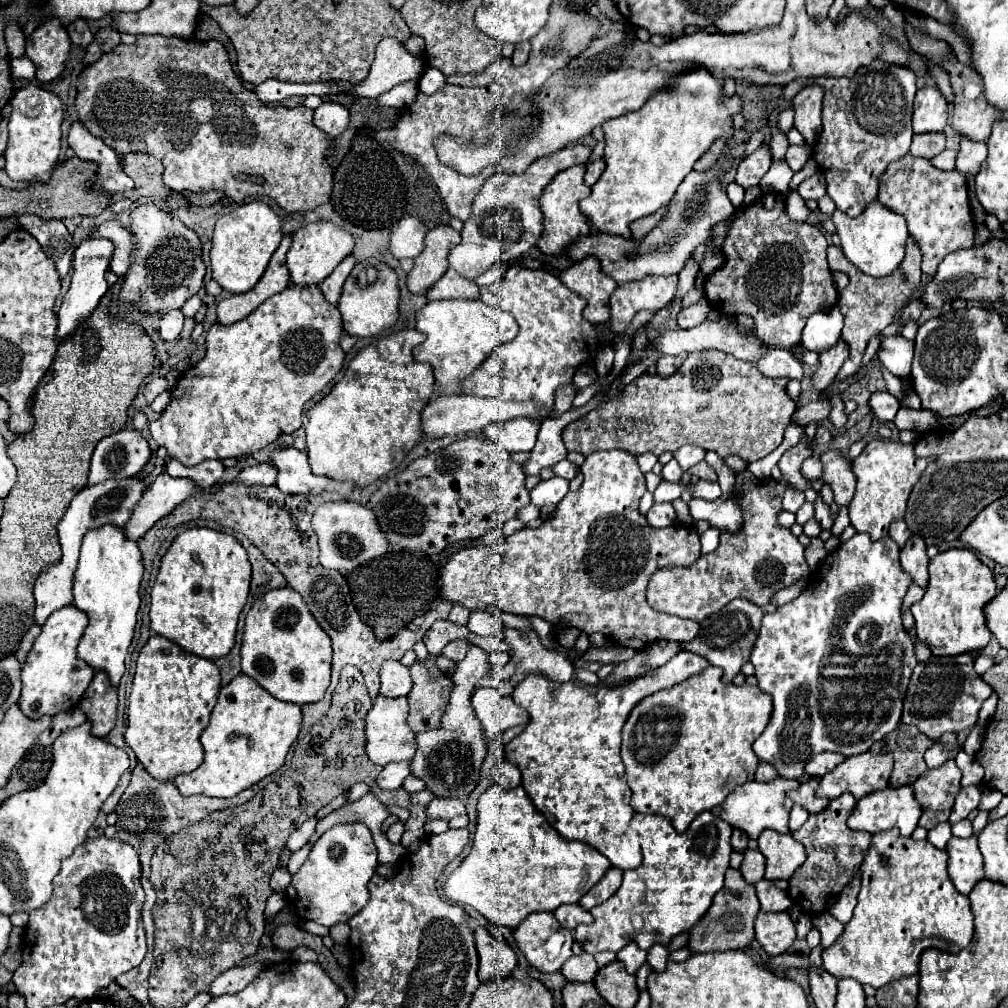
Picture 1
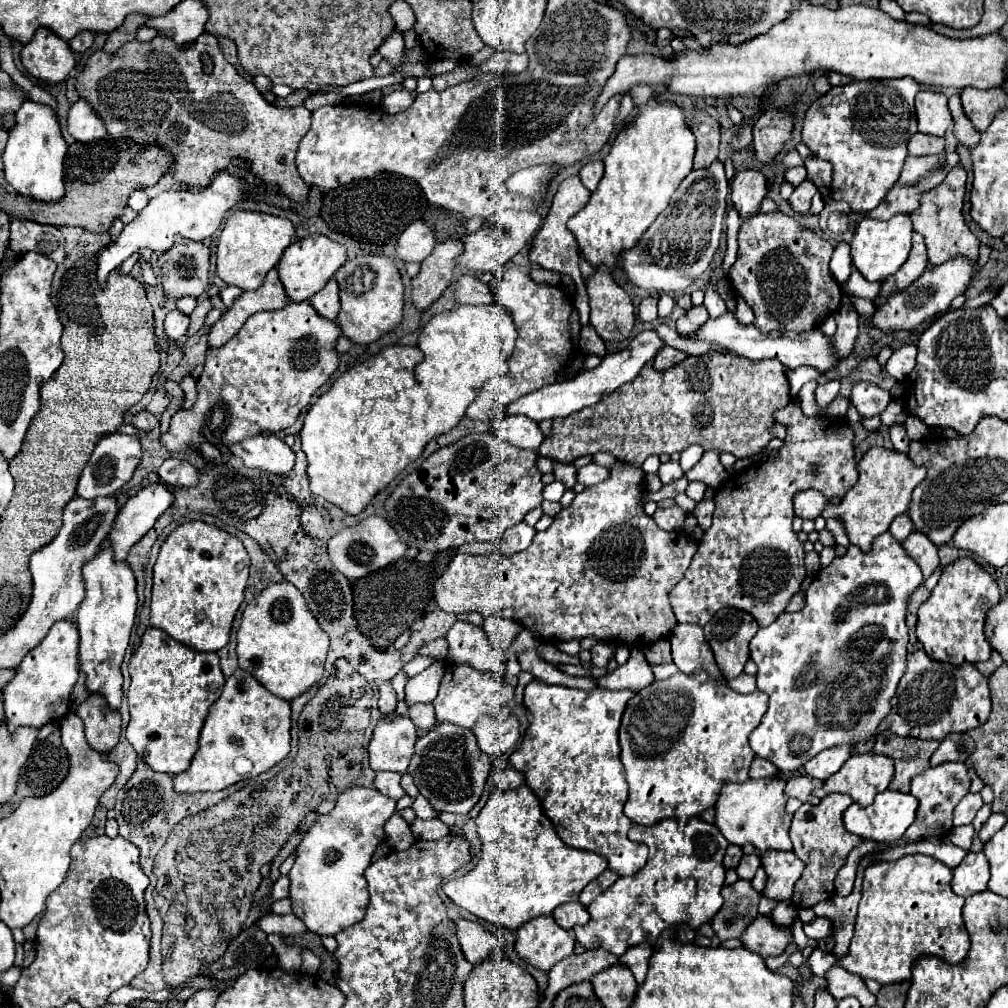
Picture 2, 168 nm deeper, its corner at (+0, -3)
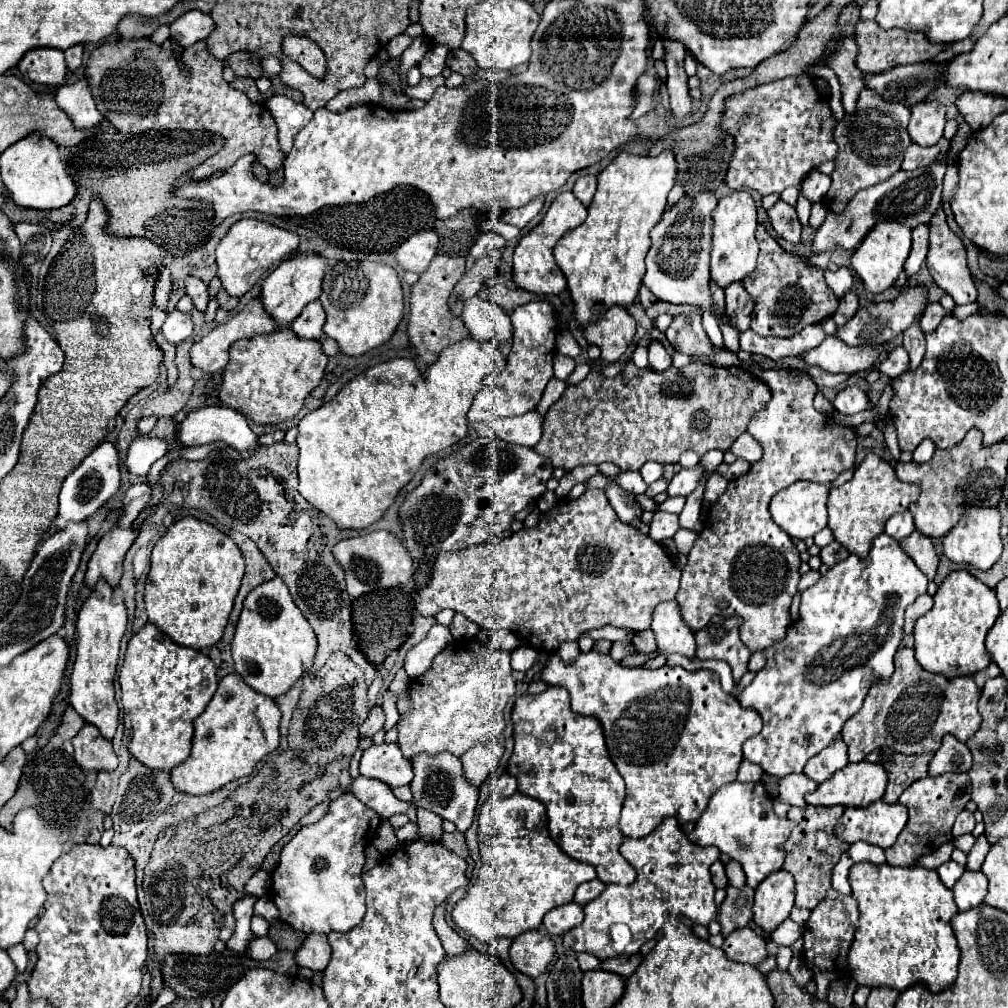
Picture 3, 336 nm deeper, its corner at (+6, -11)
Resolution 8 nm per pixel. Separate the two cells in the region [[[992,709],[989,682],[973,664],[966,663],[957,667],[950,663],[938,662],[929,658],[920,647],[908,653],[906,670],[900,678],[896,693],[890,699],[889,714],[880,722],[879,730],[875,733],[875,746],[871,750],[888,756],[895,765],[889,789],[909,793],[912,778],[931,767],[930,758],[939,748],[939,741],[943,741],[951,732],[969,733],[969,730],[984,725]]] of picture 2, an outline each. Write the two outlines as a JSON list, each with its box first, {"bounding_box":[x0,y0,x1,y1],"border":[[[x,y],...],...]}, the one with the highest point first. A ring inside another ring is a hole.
[{"bounding_box":[875,647,993,741],"border":[[[916,647],[907,654],[906,670],[889,703],[889,714],[875,735],[892,732],[896,736],[943,741],[951,732],[965,732],[985,724],[993,709],[989,682],[973,664],[959,667],[938,662]]]},{"bounding_box":[871,732,939,793],"border":[[[883,732],[875,738],[871,752],[888,756],[895,765],[895,773],[889,789],[909,793],[911,781],[916,774],[931,767],[930,758],[939,748],[939,741],[901,737]]]}]

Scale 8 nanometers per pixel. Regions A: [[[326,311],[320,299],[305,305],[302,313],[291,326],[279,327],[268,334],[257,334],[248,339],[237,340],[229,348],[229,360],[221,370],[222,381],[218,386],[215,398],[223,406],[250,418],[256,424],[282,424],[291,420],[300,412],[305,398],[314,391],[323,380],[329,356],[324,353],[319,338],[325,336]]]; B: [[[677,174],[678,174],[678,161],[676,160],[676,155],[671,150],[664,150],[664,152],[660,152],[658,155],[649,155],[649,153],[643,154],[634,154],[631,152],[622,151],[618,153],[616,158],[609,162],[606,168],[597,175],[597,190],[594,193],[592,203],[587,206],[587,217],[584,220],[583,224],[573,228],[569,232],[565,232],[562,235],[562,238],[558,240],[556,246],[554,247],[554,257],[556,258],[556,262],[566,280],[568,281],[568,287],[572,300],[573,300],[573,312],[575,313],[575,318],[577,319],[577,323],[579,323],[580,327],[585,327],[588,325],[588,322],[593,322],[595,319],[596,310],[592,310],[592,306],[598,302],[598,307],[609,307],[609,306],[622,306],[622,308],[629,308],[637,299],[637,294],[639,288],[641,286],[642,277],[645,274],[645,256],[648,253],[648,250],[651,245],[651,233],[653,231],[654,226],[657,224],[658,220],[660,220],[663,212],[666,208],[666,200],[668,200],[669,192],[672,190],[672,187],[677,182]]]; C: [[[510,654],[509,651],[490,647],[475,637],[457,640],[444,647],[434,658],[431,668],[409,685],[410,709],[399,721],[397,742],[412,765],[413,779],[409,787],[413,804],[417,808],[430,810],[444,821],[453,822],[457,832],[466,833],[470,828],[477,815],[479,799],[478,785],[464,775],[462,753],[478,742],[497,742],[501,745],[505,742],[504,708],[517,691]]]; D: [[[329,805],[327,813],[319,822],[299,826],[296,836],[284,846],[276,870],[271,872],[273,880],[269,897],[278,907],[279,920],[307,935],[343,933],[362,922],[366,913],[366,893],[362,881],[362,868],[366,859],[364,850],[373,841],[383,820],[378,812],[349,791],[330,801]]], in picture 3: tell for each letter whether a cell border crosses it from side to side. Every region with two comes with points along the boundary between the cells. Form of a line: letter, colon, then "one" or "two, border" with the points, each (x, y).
A: two, border (291, 326), (291, 329), (301, 337), (318, 339)
B: one
C: two, border (460, 757), (444, 750), (433, 754), (427, 752), (417, 753), (409, 759)
D: one

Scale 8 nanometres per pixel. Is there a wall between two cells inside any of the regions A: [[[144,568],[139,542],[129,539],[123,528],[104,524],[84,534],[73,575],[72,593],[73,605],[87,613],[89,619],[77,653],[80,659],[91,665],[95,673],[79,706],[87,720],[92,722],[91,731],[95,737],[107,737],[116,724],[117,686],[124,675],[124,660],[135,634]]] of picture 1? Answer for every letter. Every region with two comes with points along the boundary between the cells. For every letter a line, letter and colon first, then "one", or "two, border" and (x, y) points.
A: two, border (95, 671), (101, 669), (116, 686)

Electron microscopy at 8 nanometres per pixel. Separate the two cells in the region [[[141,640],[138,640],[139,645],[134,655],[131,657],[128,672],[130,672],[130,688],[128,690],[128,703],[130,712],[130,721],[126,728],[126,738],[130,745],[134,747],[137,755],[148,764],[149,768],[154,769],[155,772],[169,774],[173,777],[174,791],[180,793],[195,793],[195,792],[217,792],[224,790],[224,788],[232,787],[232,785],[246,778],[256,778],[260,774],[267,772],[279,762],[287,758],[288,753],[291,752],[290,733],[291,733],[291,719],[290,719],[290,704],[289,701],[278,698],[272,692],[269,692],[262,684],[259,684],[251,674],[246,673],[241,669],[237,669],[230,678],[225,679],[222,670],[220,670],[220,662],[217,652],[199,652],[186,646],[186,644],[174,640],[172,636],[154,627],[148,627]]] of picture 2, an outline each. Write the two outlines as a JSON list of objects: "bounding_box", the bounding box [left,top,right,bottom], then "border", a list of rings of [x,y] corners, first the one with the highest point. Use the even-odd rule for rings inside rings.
[{"bounding_box":[126,627,225,777],"border":[[[154,627],[143,632],[128,666],[132,681],[126,738],[149,768],[173,777],[187,770],[196,755],[200,732],[210,705],[220,698],[225,676],[217,652],[193,650]]]},{"bounding_box":[173,668,291,792],"border":[[[238,668],[225,679],[220,698],[210,705],[198,750],[188,769],[173,776],[174,791],[217,792],[246,778],[254,779],[278,765],[291,752],[290,709],[289,701],[278,698]]]}]

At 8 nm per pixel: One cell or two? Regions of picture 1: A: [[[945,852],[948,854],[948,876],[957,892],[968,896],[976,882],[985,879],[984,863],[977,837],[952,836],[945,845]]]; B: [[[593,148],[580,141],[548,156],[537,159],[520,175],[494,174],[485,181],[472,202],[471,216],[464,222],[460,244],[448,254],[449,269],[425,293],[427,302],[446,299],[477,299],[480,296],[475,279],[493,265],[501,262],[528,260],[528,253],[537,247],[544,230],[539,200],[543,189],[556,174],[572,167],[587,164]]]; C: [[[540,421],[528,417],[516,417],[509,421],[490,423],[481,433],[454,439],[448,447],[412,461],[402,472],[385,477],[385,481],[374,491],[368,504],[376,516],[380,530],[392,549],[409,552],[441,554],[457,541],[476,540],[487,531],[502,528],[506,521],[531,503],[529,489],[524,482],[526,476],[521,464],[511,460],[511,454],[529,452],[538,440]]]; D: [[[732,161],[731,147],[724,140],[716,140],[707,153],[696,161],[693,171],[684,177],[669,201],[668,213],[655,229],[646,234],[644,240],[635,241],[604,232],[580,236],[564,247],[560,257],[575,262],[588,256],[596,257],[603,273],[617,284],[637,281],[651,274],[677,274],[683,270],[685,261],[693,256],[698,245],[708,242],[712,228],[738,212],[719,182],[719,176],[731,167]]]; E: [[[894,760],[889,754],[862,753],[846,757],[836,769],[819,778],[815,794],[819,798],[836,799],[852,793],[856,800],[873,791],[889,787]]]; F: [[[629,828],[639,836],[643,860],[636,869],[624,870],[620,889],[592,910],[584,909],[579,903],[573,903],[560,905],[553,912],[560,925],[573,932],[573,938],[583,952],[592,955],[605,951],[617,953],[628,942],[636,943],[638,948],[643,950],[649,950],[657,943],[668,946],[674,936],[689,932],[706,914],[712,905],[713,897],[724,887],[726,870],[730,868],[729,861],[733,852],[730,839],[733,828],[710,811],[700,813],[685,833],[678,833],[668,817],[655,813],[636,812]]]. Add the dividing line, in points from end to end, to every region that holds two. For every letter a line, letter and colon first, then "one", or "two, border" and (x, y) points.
A: one
B: two, border (449, 267), (451, 266), (465, 278), (470, 278), (474, 281)
C: two, border (480, 433), (499, 444), (510, 454)
D: two, border (726, 145), (714, 165), (703, 171), (693, 171)
E: one
F: two, border (590, 910), (593, 921), (579, 924), (573, 931)

